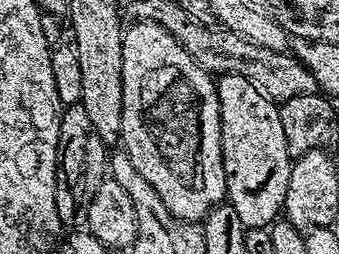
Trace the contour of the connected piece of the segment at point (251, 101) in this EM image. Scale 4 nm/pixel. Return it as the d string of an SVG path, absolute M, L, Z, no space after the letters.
M237 74L218 77L221 114L221 154L225 166L226 203L237 210L241 222L249 228L266 228L283 211L285 190L293 157L285 142L279 105L270 100L252 80Z

